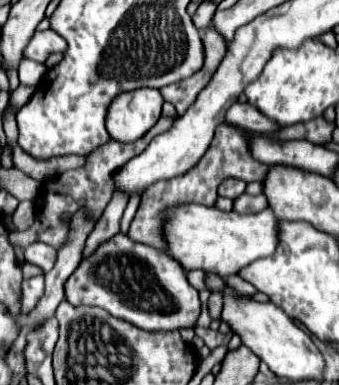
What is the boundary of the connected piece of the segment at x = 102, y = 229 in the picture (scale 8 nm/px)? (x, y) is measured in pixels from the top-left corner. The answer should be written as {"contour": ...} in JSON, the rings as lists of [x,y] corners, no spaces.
{"contour":[[[115,194],[111,198],[111,202],[107,204],[105,212],[101,214],[99,222],[95,224],[93,232],[89,234],[87,238],[87,244],[85,244],[85,256],[89,256],[99,244],[107,242],[109,238],[113,238],[117,232],[119,232],[119,222],[121,222],[121,216],[123,216],[123,210],[127,206],[127,200],[129,198],[123,198],[123,194]]]}

